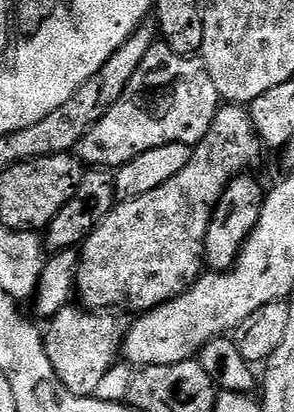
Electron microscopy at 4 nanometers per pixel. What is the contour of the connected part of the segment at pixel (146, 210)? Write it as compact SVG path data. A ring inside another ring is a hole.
M225 103L179 174L150 194L121 199L79 245L75 291L79 303L93 310L125 308L143 314L187 292L206 268L204 239L218 198L235 176L259 162L260 152L260 136L247 107Z

